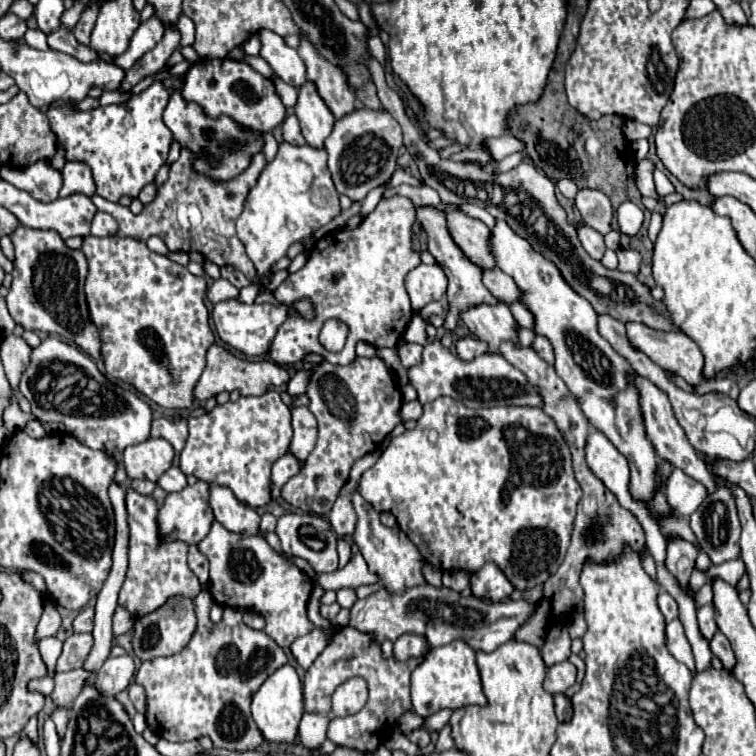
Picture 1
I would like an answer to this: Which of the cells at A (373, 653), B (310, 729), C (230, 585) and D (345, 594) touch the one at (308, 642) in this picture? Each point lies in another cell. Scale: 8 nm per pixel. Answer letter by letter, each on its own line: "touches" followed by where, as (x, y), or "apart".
A: touches (321, 651)
B: apart
C: touches (301, 635)
D: apart

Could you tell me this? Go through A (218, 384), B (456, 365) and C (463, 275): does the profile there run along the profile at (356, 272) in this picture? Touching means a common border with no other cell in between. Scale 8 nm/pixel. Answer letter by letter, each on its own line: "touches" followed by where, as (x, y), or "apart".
A: touches (276, 363)
B: touches (406, 326)
C: touches (414, 214)

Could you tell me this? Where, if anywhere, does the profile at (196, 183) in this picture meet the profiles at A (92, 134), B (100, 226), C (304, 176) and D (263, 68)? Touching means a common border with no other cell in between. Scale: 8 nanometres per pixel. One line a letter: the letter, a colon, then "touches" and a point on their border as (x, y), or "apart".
A: touches (105, 198)
B: touches (112, 217)
C: touches (236, 220)
D: apart

